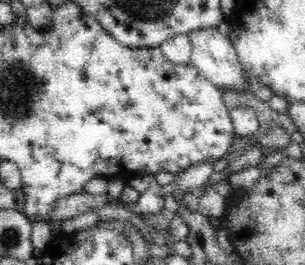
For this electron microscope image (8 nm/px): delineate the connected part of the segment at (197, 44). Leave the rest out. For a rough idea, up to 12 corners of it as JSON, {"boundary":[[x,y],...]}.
{"boundary":[[190,34],[190,65],[222,89],[249,90],[229,37]]}

